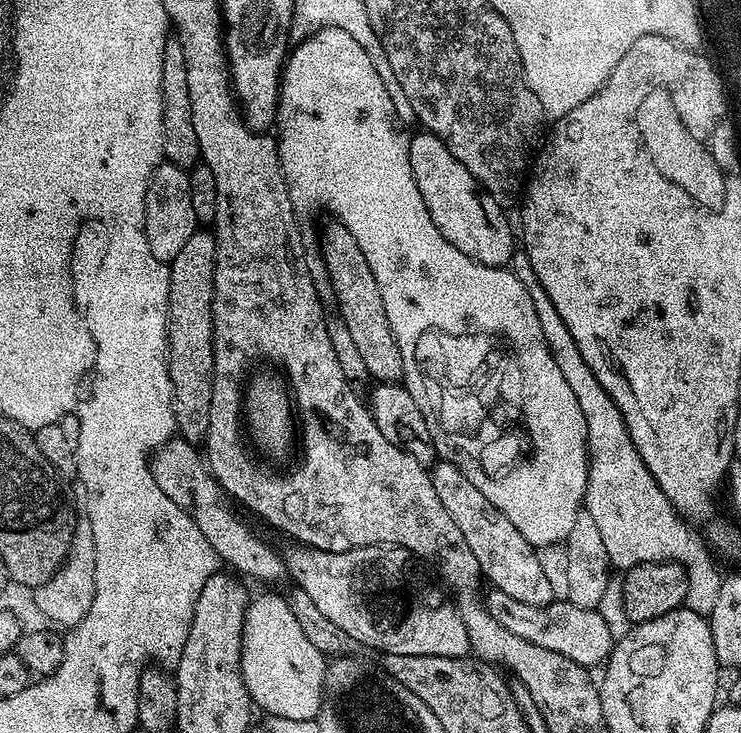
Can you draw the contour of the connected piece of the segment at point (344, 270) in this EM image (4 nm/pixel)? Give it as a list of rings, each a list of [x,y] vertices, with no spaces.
[[[339,222],[331,223],[320,232],[318,256],[328,272],[331,295],[336,295],[336,308],[340,311],[337,312],[338,318],[346,322],[346,330],[350,330],[350,339],[366,362],[369,377],[376,382],[399,381],[406,367],[406,358],[398,350],[398,342],[390,330],[382,290],[378,290],[374,270],[370,270],[370,262],[366,262],[366,254],[362,254],[362,246],[358,246],[354,234],[350,234],[350,230]]]

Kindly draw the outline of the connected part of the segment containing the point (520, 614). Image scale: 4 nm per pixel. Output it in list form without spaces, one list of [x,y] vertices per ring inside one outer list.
[[[495,590],[489,593],[486,599],[488,613],[503,628],[510,630],[510,634],[518,634],[526,638],[526,642],[534,642],[534,646],[554,650],[554,654],[562,654],[562,658],[570,658],[570,662],[578,662],[578,666],[589,670],[595,669],[595,664],[603,665],[612,652],[614,641],[597,609],[574,606],[566,598],[553,599],[551,604],[539,608],[518,602],[516,598]]]

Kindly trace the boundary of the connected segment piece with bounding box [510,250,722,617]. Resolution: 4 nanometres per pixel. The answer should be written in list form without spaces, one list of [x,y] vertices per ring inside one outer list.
[[[523,250],[513,251],[510,267],[512,273],[518,278],[518,282],[522,282],[522,286],[526,286],[526,294],[530,294],[530,298],[534,302],[534,314],[538,314],[538,323],[542,326],[542,334],[546,338],[550,354],[558,366],[558,371],[562,373],[562,378],[566,378],[570,390],[574,390],[574,398],[578,398],[578,406],[582,406],[582,414],[586,418],[588,481],[586,482],[583,511],[588,512],[590,518],[594,518],[594,522],[602,534],[602,542],[606,545],[609,565],[616,570],[627,570],[635,564],[657,564],[673,560],[675,564],[680,564],[688,575],[687,607],[694,609],[698,615],[707,617],[708,613],[714,610],[714,602],[718,598],[722,579],[722,572],[716,569],[717,557],[714,555],[709,541],[705,537],[703,540],[692,529],[695,527],[677,512],[676,507],[666,498],[666,494],[662,494],[658,482],[654,482],[654,474],[650,474],[646,462],[642,462],[642,458],[626,430],[626,422],[622,418],[618,406],[610,398],[610,394],[606,394],[606,390],[602,390],[602,382],[598,382],[598,378],[594,378],[590,366],[586,366],[586,358],[582,358],[582,350],[578,350],[578,342],[574,342],[570,330],[566,330],[566,322],[562,322],[562,314],[558,314],[558,310],[554,310],[554,302],[550,302],[550,294],[546,294],[546,290],[542,290],[542,282],[538,282],[538,274],[534,274],[534,266],[530,266],[530,258]]]

